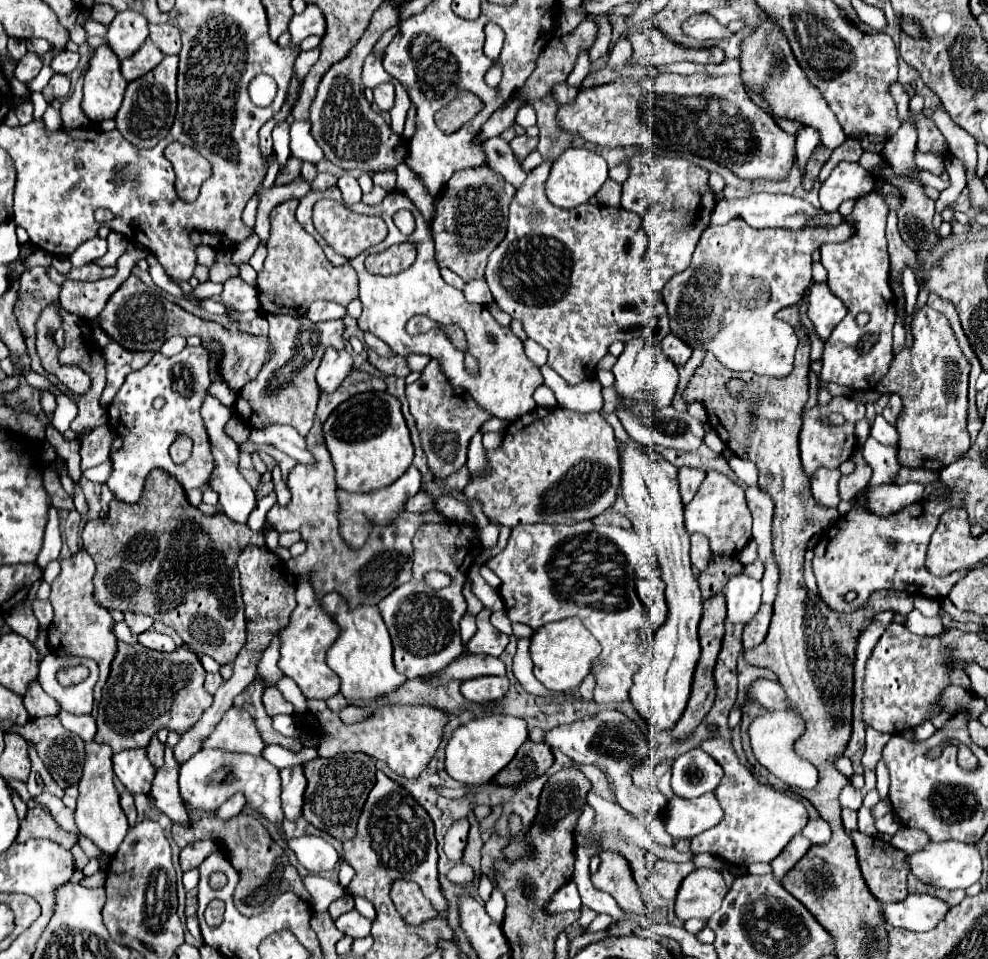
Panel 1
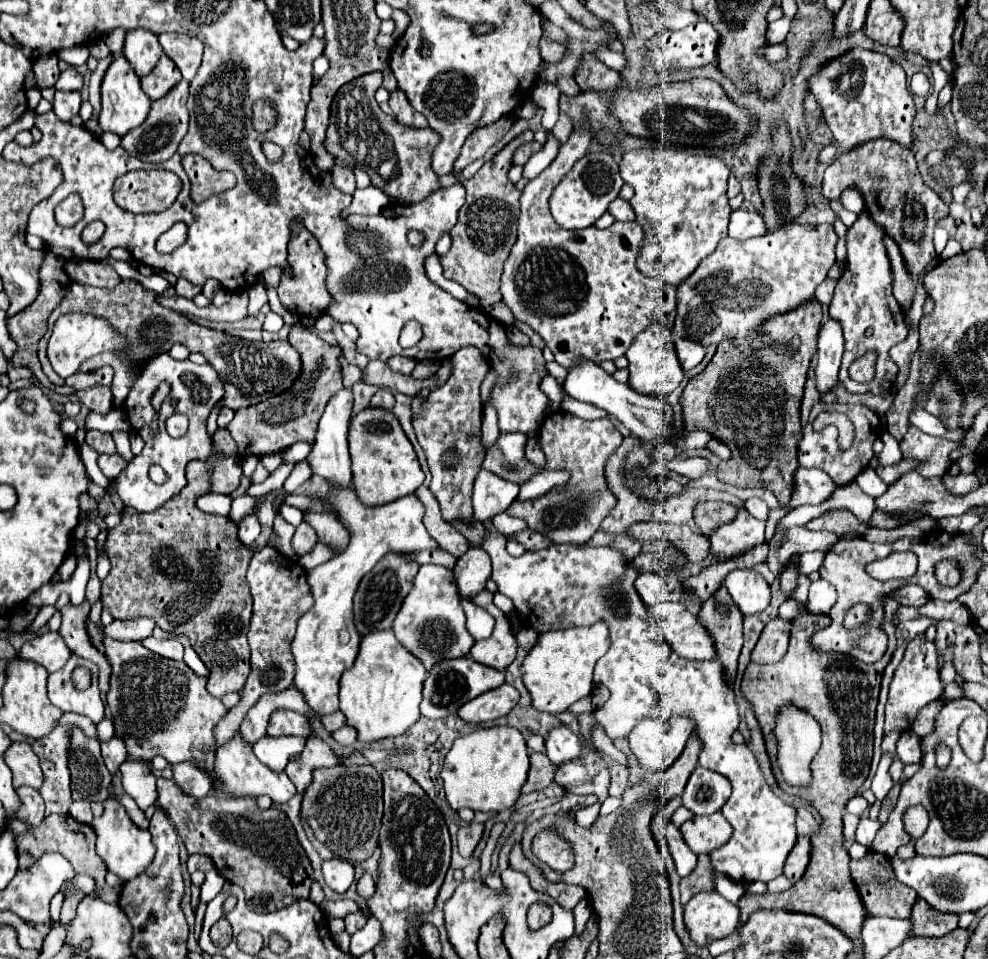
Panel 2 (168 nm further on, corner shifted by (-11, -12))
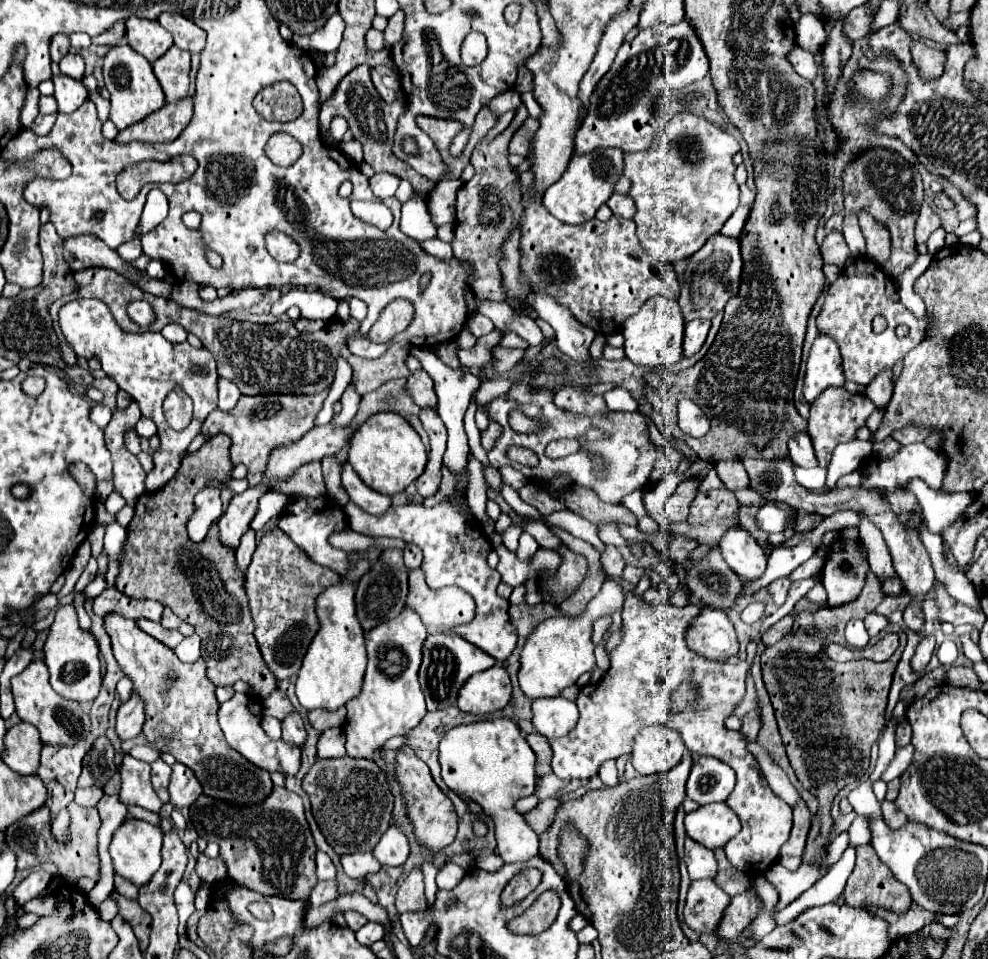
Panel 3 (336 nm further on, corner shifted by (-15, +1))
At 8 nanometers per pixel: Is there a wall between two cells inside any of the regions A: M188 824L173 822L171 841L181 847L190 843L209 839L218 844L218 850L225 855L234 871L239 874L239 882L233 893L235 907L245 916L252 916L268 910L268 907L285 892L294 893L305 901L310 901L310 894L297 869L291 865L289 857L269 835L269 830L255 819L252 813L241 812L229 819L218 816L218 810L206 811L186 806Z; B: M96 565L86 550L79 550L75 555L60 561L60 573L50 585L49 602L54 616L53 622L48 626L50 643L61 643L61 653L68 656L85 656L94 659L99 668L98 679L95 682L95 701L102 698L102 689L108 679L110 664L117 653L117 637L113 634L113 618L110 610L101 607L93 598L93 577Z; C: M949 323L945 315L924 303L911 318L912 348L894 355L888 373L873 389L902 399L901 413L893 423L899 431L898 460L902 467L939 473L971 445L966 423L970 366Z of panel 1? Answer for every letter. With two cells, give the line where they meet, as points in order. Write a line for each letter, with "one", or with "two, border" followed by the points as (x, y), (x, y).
A: one
B: one
C: one

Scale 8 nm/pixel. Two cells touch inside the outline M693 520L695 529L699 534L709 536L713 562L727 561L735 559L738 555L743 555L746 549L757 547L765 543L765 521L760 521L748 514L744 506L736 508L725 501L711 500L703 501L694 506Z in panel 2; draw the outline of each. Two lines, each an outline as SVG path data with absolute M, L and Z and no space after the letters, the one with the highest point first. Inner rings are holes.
M711 500L700 502L693 509L695 529L699 534L710 536L717 526L735 519L736 514L737 508L725 501Z
M744 506L737 509L735 519L717 526L709 536L713 562L735 559L746 549L765 543L765 521L748 514Z

